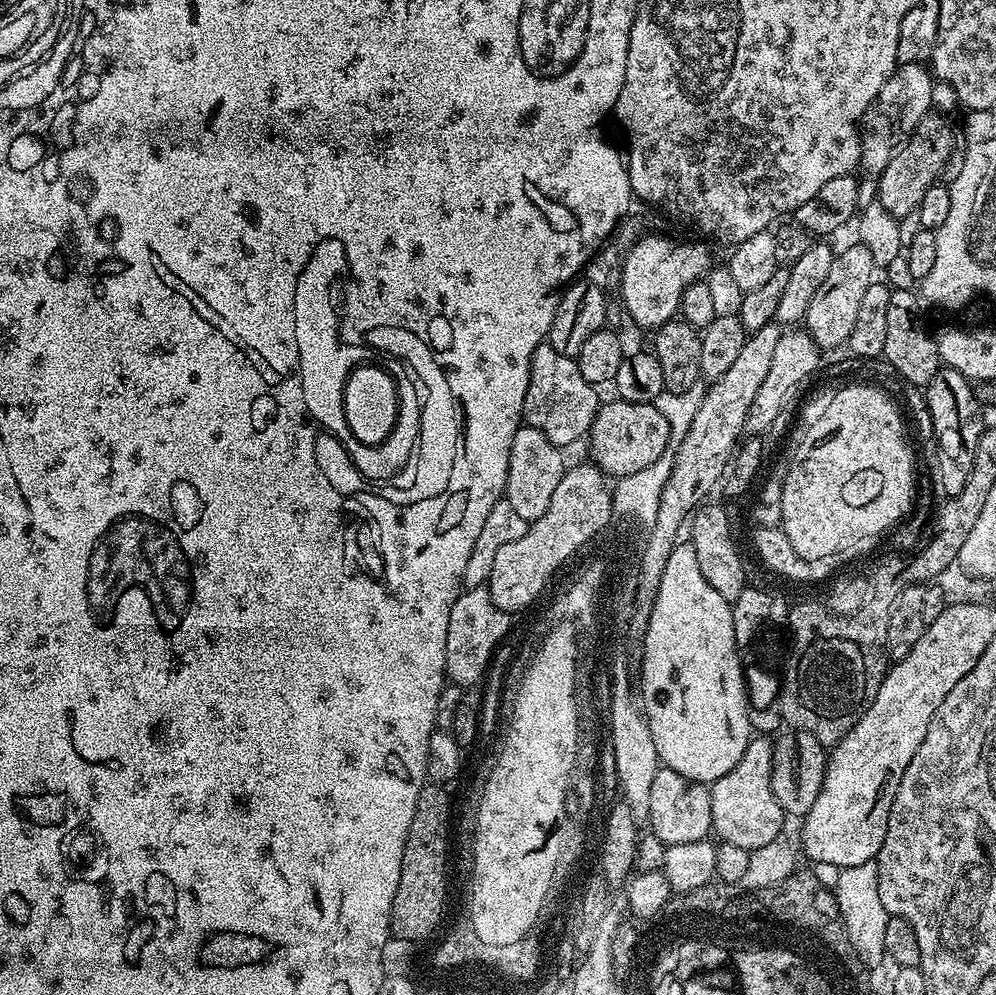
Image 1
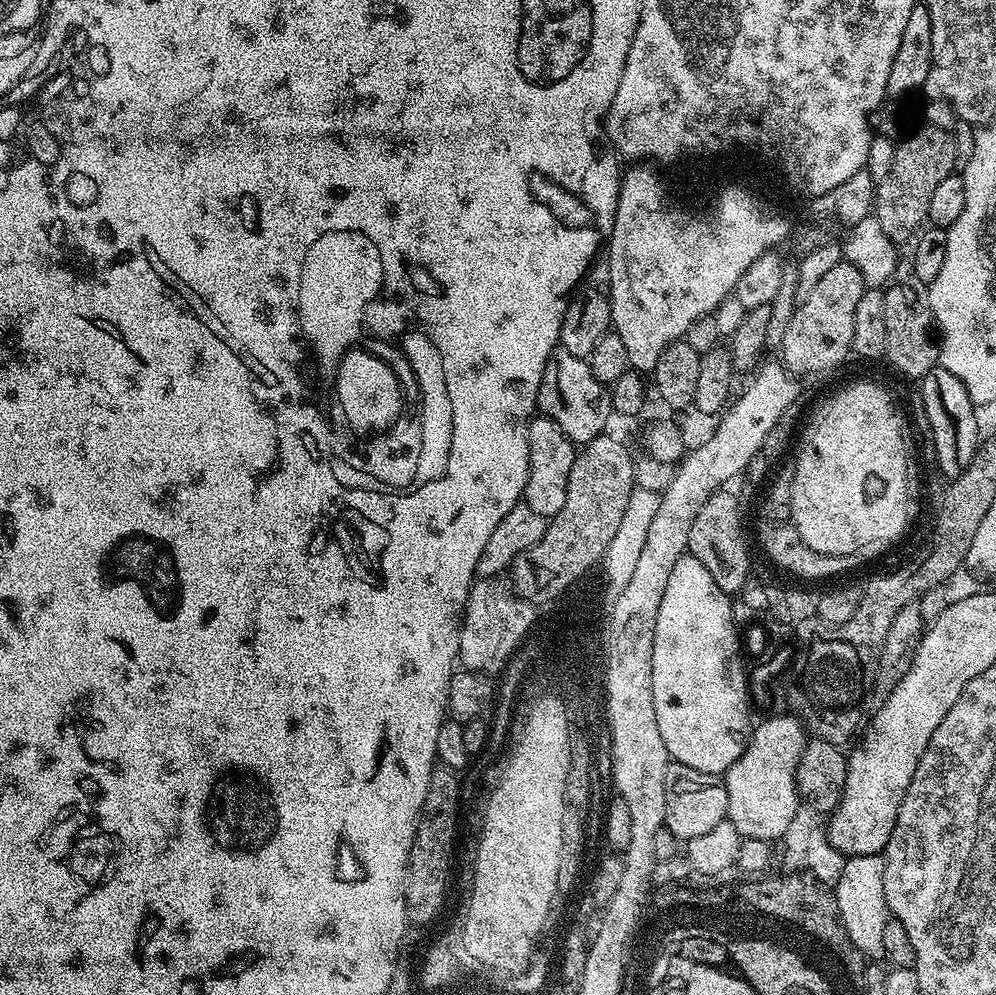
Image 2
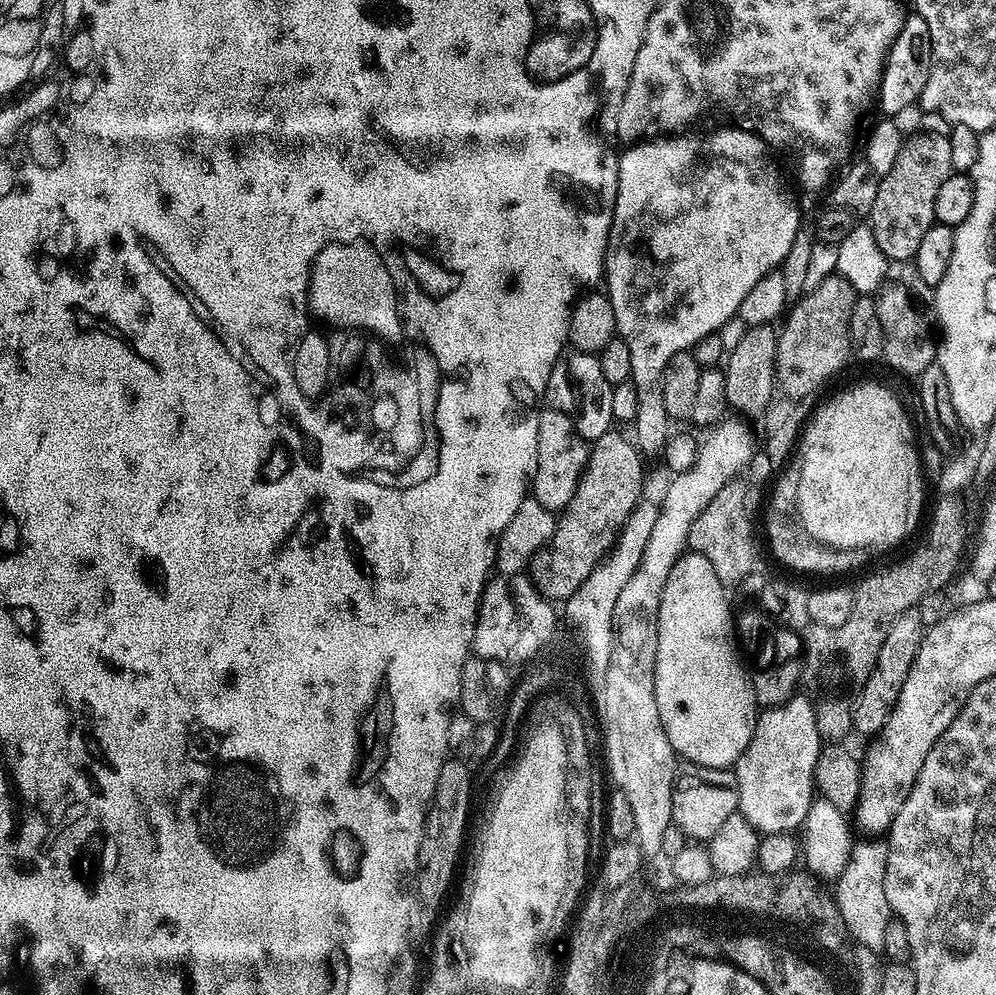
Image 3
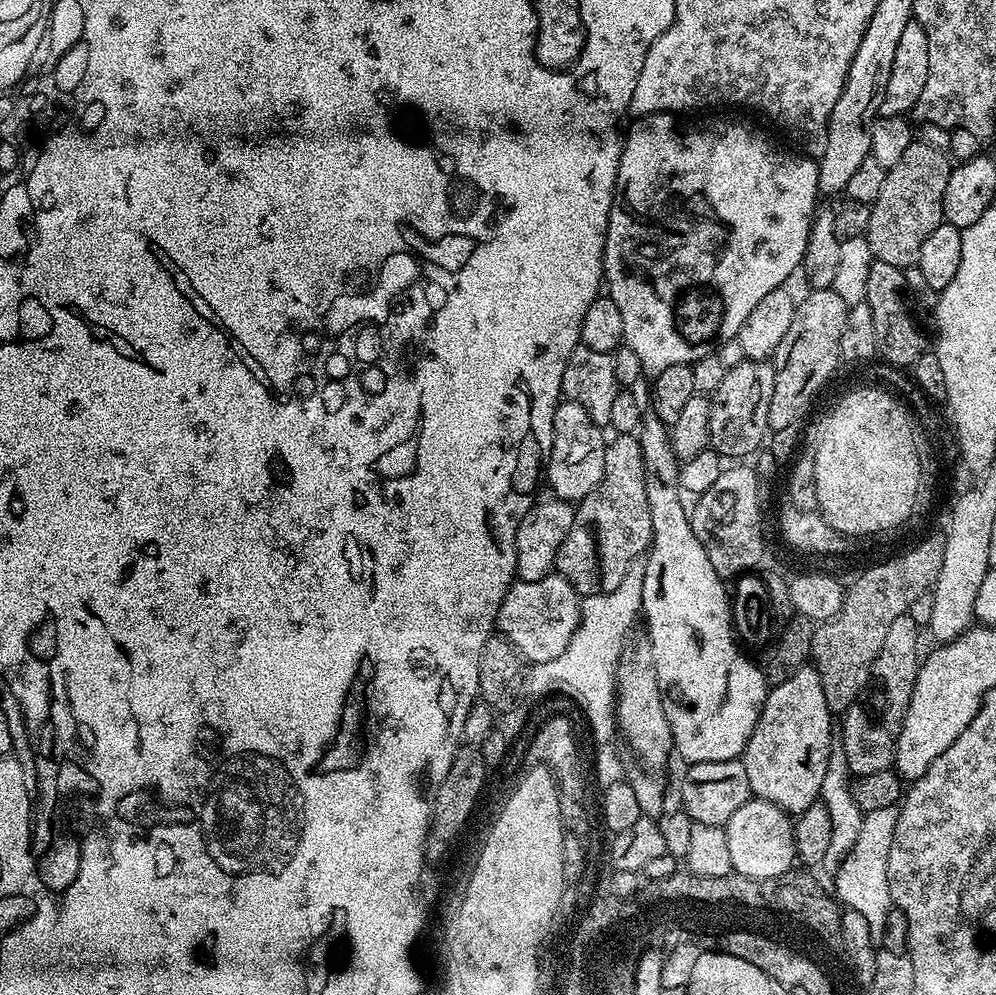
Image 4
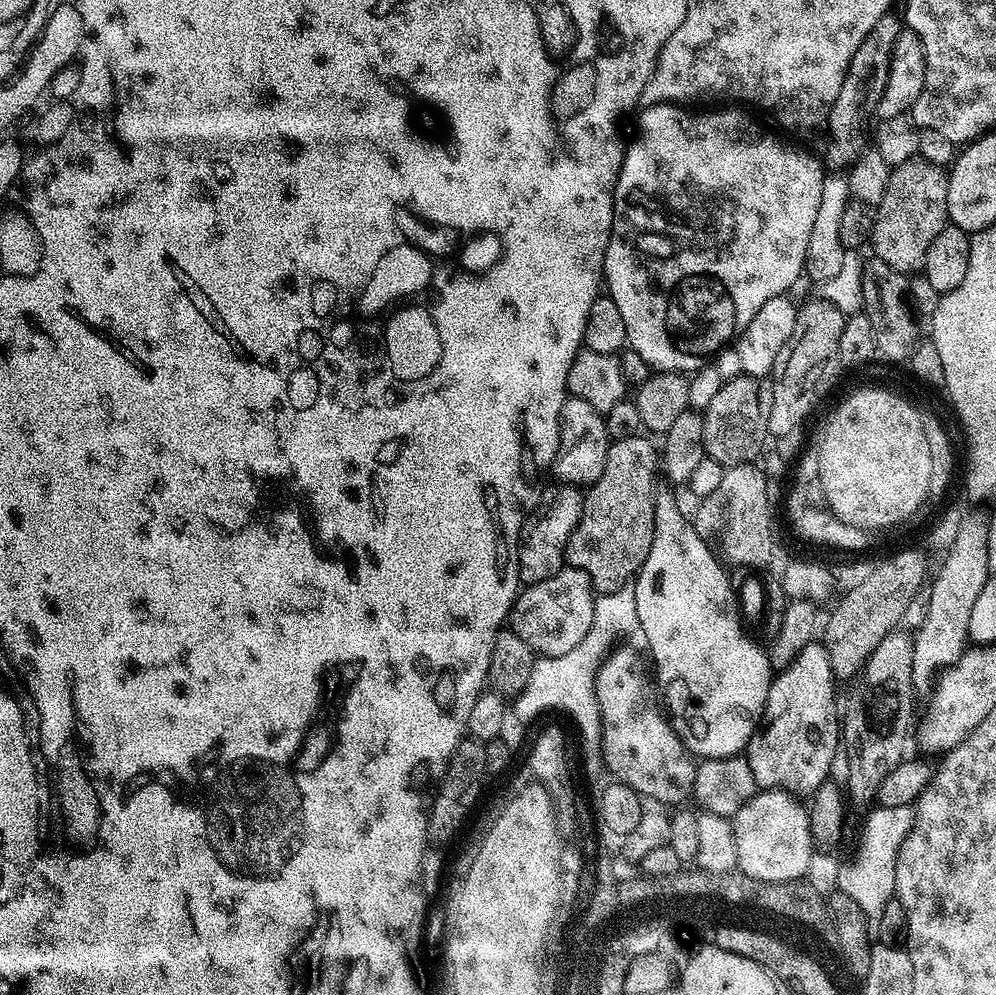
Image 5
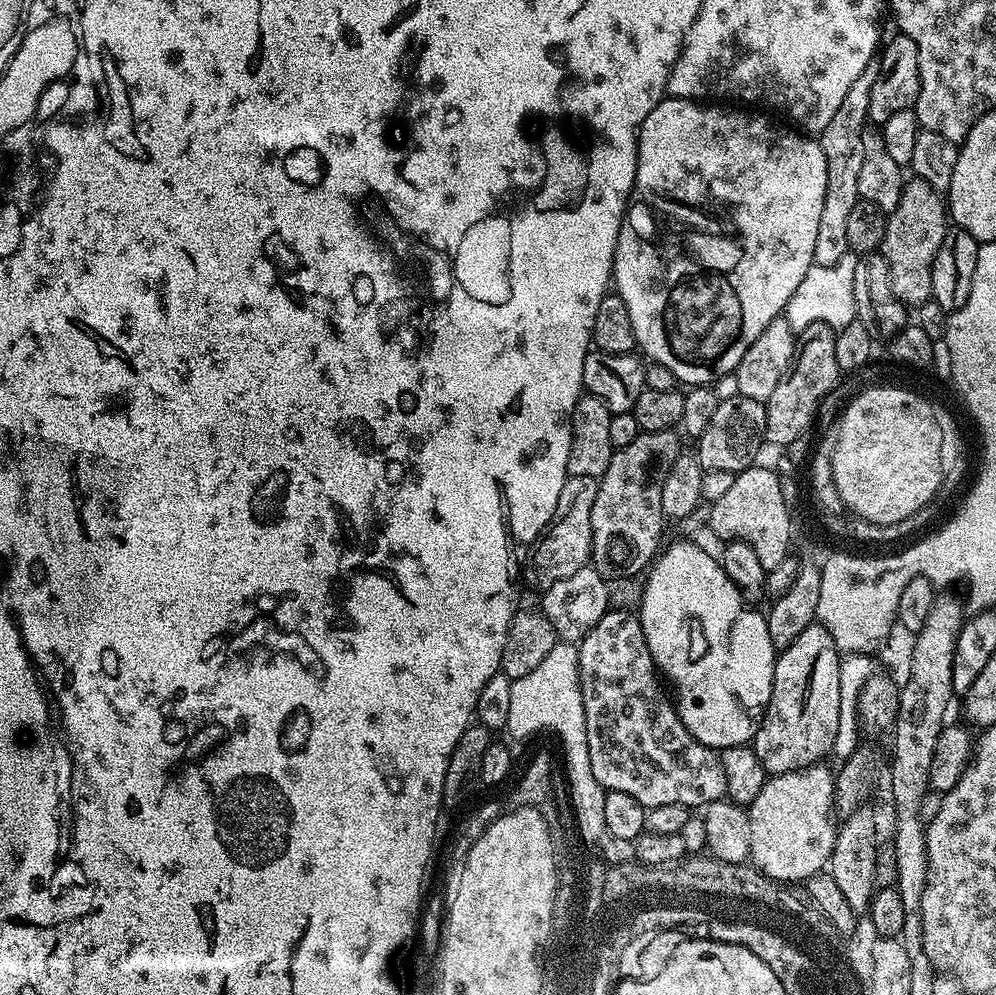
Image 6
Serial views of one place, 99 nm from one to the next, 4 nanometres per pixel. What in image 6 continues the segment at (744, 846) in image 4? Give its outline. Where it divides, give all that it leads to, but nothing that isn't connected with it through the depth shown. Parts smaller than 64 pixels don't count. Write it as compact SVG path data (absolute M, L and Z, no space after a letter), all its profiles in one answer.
M818 763L810 768L803 768L800 772L787 772L781 776L769 775L762 790L758 790L758 798L754 798L754 802L747 805L750 824L748 855L751 863L772 880L807 882L832 859L838 831L833 815L834 772L832 768L830 770L824 767L823 763Z

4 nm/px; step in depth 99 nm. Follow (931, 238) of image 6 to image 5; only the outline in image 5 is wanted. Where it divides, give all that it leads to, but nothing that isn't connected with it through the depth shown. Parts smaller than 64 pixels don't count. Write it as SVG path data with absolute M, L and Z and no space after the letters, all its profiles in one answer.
M922 159L907 160L893 167L890 182L882 202L875 205L876 217L870 241L875 259L903 274L920 274L924 271L930 242L942 234L949 224L946 190L948 172L941 165Z

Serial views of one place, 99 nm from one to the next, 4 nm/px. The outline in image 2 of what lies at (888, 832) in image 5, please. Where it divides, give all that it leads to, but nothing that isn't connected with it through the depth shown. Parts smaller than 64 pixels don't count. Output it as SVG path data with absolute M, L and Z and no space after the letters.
M858 855L849 857L843 866L842 877L834 886L834 895L838 902L840 917L850 934L851 941L865 957L879 959L884 955L883 931L885 924L890 918L888 907L885 900L885 887L882 885L882 879L885 877L885 864L883 855Z

